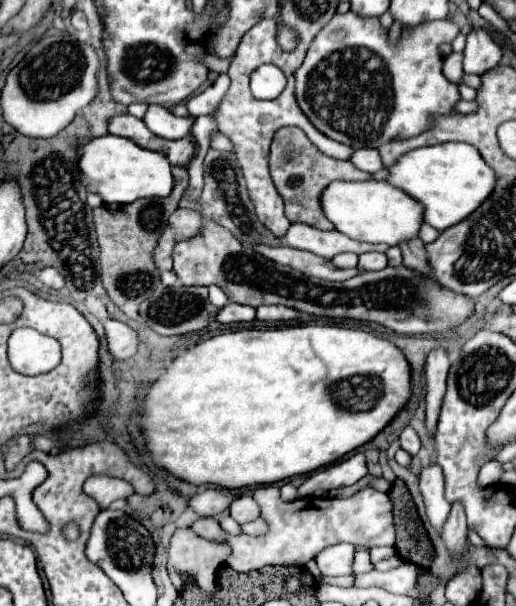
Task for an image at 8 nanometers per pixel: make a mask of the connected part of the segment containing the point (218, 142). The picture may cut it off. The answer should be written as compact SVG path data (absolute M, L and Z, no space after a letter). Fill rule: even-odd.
M216 133L212 136L210 147L218 150L234 151L230 140L221 133Z

